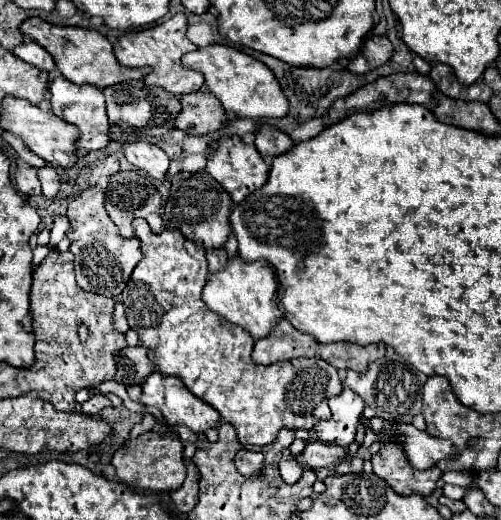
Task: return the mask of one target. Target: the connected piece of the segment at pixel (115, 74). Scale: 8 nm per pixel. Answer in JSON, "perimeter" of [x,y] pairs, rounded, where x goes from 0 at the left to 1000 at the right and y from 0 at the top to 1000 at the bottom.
{"perimeter":[[[54,35],[42,46],[42,65],[58,69],[66,81],[78,81],[106,112],[114,123],[114,135],[142,158],[150,162],[186,162],[194,169],[214,169],[238,158],[257,158],[257,154],[281,154],[297,131],[250,131],[234,119],[226,92],[210,69],[202,69],[194,58],[174,58],[174,54],[134,54],[134,50],[106,50],[94,46],[82,35]]]}

